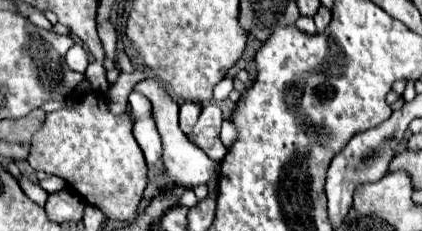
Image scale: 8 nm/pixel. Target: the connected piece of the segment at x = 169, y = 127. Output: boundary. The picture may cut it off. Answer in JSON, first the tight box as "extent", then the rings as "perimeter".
{"extent":[133,79,215,187],"perimeter":[[[143,79],[143,81],[139,81],[133,89],[137,89],[139,93],[143,93],[143,95],[153,103],[155,123],[157,123],[159,135],[161,135],[161,139],[163,139],[163,165],[165,165],[165,177],[167,177],[169,185],[195,187],[195,185],[207,183],[207,181],[215,175],[215,165],[213,165],[211,159],[209,159],[199,147],[195,147],[195,145],[187,139],[187,135],[181,131],[179,121],[177,121],[179,105],[169,97],[169,93],[165,91],[165,87],[163,87],[159,81]]]}

